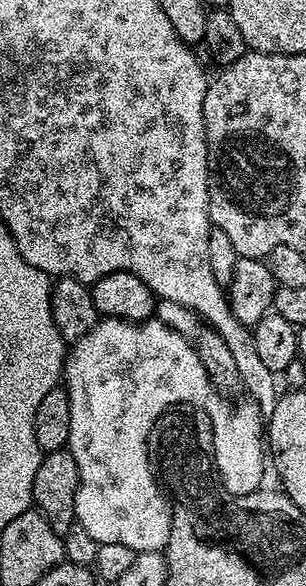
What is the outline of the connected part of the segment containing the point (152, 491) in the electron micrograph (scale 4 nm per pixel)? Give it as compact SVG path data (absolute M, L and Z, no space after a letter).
M108 317L98 318L97 323L78 341L68 348L65 356L65 367L63 370L63 386L69 404L71 405L71 433L67 449L71 457L75 457L75 465L79 469L79 485L75 493L75 519L81 523L83 529L87 531L98 543L110 543L111 545L127 545L127 549L132 551L161 551L169 540L171 533L171 521L173 520L173 508L162 488L159 486L158 476L153 467L149 464L149 434L153 428L153 415L165 407L165 403L173 403L173 399L193 399L193 403L205 403L209 407L209 415L213 415L213 448L215 449L215 461L217 462L217 474L225 489L232 495L246 495L258 490L262 486L261 478L265 475L265 463L267 467L267 439L263 434L263 416L260 409L252 401L244 401L237 407L237 415L233 412L233 407L228 403L226 396L222 394L212 381L209 380L207 369L200 360L196 346L186 336L179 334L175 329L171 329L155 317L144 319L141 323L131 323L127 319L111 319Z

